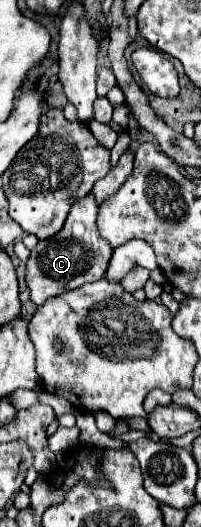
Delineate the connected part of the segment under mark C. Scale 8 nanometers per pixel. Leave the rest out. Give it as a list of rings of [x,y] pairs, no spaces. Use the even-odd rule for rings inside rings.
[[[88,194],[82,200],[76,200],[62,232],[58,232],[48,240],[40,240],[38,246],[32,250],[30,260],[26,264],[26,282],[34,304],[40,306],[52,296],[58,296],[70,288],[78,288],[80,284],[100,280],[104,276],[108,268],[108,260],[112,256],[112,248],[110,244],[106,244],[106,240],[100,238],[96,228],[96,216],[98,216],[98,206],[92,194]],[[72,242],[76,242],[80,248],[76,248]]]

